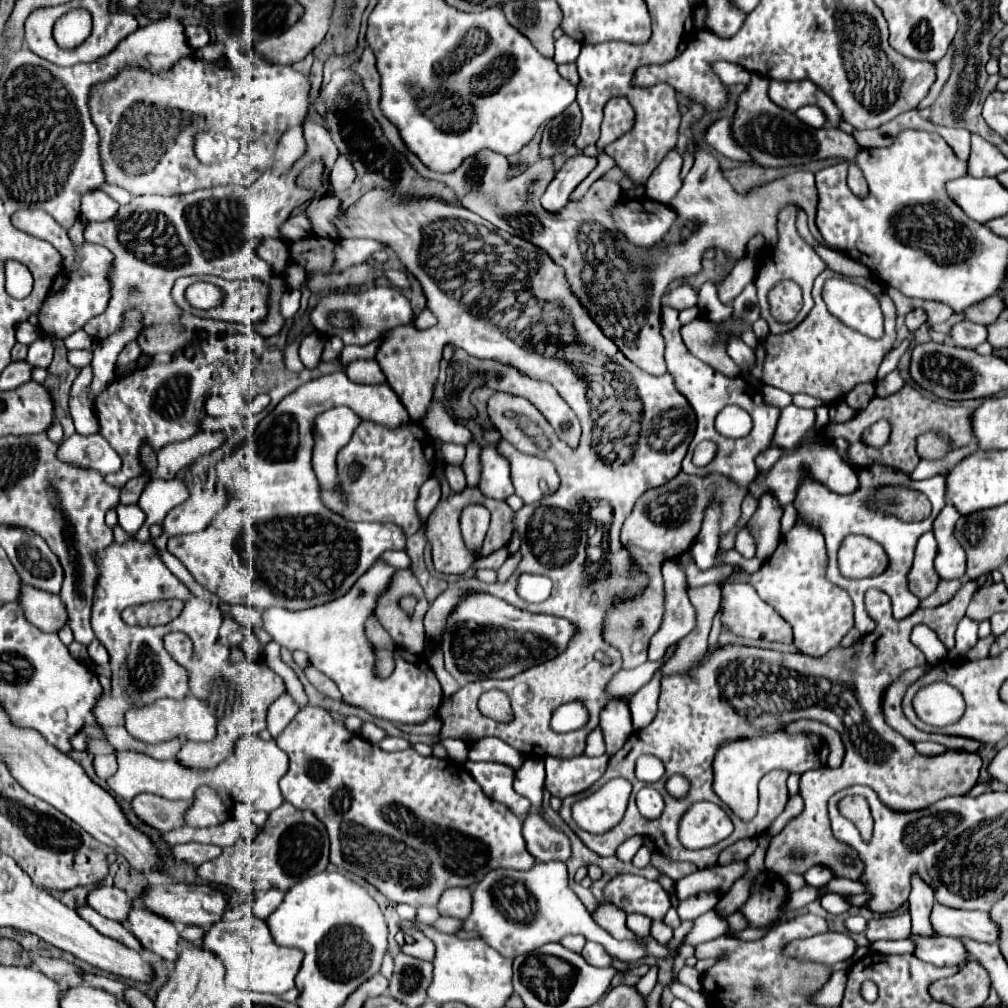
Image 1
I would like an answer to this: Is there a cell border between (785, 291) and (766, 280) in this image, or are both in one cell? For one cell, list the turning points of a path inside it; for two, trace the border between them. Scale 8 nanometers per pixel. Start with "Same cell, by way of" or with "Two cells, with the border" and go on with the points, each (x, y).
Two cells, with the border (795, 317), (803, 306), (802, 289), (798, 284), (791, 280), (784, 280), (776, 284), (776, 287), (768, 296)

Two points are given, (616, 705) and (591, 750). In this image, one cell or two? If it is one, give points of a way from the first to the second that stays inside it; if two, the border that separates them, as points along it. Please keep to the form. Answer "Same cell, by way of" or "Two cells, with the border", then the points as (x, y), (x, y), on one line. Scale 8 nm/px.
Two cells, with the border (599, 725), (602, 727), (603, 737), (605, 740), (605, 753)

